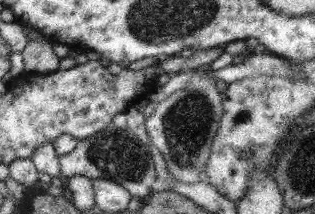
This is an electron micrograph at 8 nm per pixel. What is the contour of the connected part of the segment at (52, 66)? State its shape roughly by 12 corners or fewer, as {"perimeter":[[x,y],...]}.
{"perimeter":[[45,38],[22,50],[24,71],[51,74],[60,58]]}

